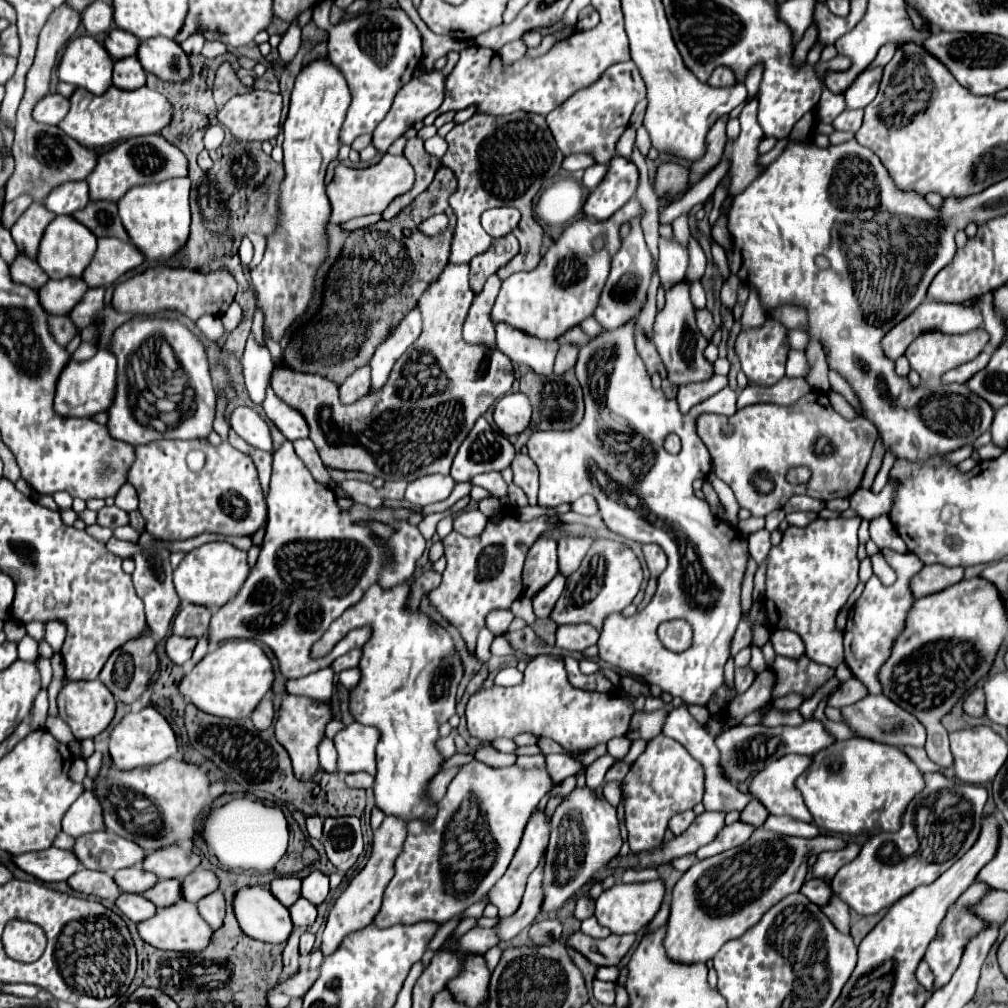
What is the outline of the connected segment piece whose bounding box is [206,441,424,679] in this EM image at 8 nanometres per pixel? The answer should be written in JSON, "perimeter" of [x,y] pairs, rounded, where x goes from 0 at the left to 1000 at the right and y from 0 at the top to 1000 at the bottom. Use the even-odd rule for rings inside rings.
{"perimeter":[[[284,438],[276,447],[272,447],[270,453],[272,453],[272,463],[270,463],[270,475],[268,475],[268,487],[266,487],[266,521],[264,521],[258,553],[254,561],[250,563],[246,574],[242,576],[240,584],[236,586],[236,590],[210,610],[210,618],[206,622],[204,632],[208,640],[220,638],[224,634],[256,634],[274,648],[280,670],[286,674],[294,674],[298,672],[298,650],[308,650],[308,642],[317,634],[319,628],[325,626],[327,618],[335,610],[339,610],[341,604],[355,598],[361,586],[373,574],[377,576],[379,582],[389,582],[391,578],[397,578],[399,574],[405,574],[411,568],[413,557],[421,547],[421,533],[411,521],[401,517],[393,519],[387,507],[383,505],[367,507],[361,501],[353,501],[349,509],[339,509],[333,501],[331,487],[315,479],[308,471],[300,455],[292,449],[292,443],[288,438]],[[355,515],[375,515],[393,523],[393,529],[387,535],[381,535],[387,539],[387,543],[391,543],[389,563],[379,563],[379,555],[381,555],[379,547],[375,545],[373,535],[367,531],[369,529],[367,525],[351,521],[351,517]]]}

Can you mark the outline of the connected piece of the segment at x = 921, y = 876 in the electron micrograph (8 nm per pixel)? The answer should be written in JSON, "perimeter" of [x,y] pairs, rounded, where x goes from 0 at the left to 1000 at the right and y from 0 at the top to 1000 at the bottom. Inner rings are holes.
{"perimeter":[[[919,767],[919,781],[913,789],[909,789],[897,811],[895,811],[895,820],[889,826],[871,826],[867,828],[857,840],[853,842],[851,850],[837,858],[829,870],[825,872],[825,882],[827,886],[843,898],[853,908],[867,908],[873,902],[879,902],[887,898],[891,892],[901,888],[913,878],[923,878],[929,874],[944,856],[948,856],[970,832],[972,824],[972,814],[974,814],[974,803],[980,793],[980,787],[974,779],[962,779],[962,777],[948,777],[933,767]]]}

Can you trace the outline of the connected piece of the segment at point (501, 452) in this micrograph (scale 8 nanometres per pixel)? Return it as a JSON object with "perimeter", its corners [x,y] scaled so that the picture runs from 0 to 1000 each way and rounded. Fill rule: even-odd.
{"perimeter":[[[476,414],[456,441],[446,471],[458,479],[482,467],[500,467],[506,463],[510,449],[510,441],[496,428],[488,426],[482,416]]]}

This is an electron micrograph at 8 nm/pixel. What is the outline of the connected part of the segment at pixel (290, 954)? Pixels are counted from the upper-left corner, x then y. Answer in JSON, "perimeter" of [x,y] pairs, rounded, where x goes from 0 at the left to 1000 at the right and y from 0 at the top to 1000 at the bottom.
{"perimeter":[[[292,922],[288,932],[284,934],[284,941],[282,941],[282,959],[280,959],[280,971],[286,971],[288,967],[294,967],[298,963],[298,955],[296,955],[296,932],[300,928],[300,922]]]}

